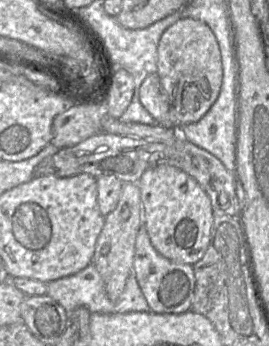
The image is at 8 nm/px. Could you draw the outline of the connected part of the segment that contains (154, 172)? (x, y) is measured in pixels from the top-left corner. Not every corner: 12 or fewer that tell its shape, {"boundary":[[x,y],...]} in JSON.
{"boundary":[[160,164],[137,182],[141,224],[163,257],[205,254],[211,201],[181,169]]}

